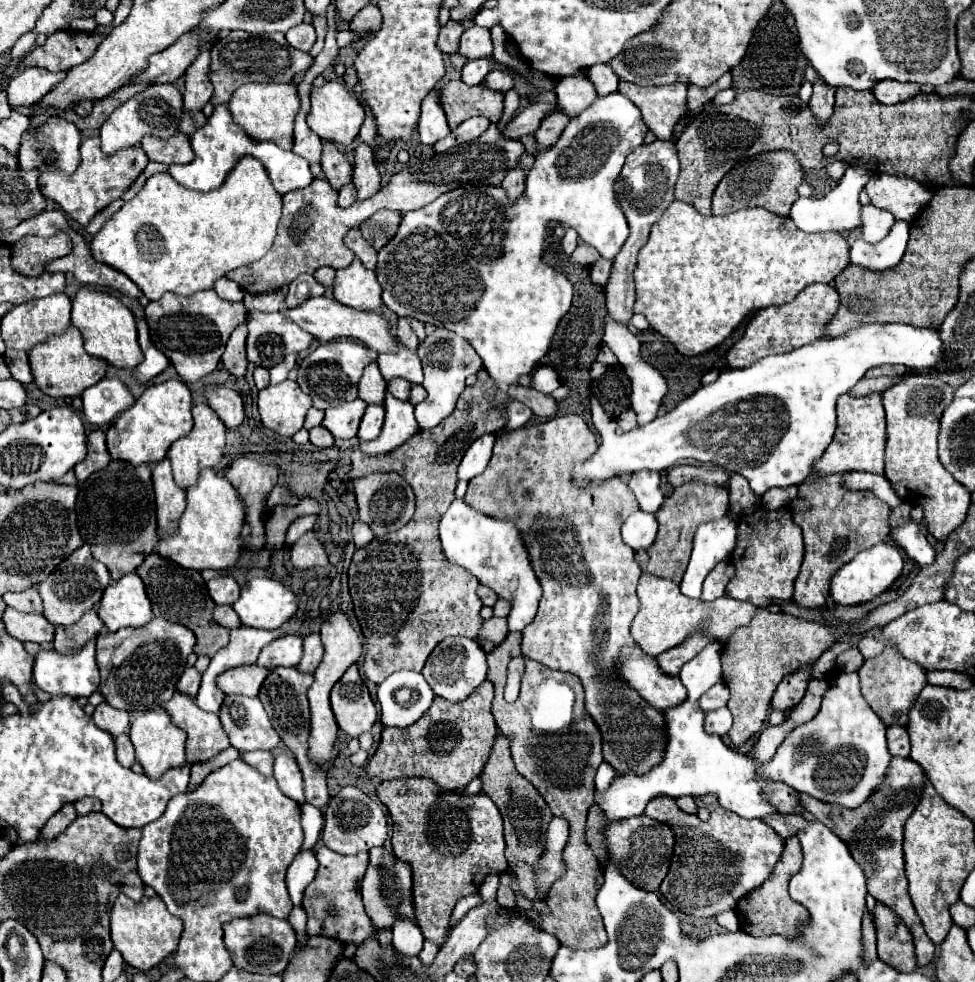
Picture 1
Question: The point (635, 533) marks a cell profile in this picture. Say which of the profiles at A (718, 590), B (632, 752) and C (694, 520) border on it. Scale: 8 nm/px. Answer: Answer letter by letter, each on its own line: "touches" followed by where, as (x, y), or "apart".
A: apart
B: touches (621, 535)
C: touches (656, 532)

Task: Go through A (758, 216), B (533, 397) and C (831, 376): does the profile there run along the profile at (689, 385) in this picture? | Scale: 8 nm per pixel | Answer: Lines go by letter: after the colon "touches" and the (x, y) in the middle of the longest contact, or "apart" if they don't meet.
A: touches (675, 346)
B: apart
C: touches (684, 398)

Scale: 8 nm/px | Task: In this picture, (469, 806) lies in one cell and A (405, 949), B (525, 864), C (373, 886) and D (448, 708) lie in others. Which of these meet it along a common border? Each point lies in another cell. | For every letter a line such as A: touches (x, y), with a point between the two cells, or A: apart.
A: touches (421, 931)
B: touches (502, 826)
C: touches (412, 881)
D: touches (427, 778)

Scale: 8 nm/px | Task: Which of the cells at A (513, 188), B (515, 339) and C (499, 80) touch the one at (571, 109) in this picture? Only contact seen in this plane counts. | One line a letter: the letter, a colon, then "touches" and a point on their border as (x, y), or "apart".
A: apart
B: touches (583, 110)
C: apart

